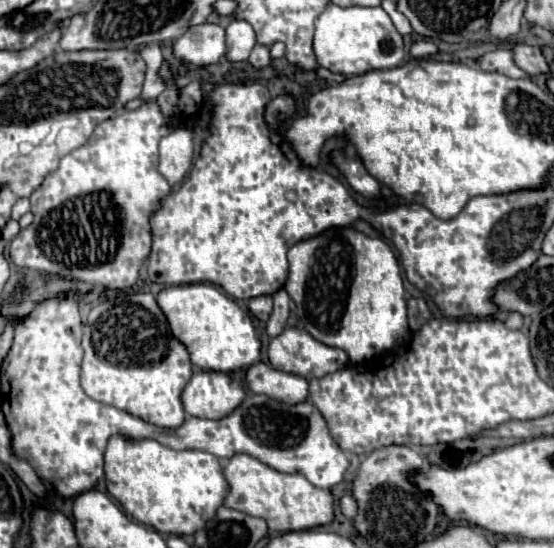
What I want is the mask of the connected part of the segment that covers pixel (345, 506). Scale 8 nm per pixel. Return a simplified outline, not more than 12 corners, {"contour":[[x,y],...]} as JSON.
{"contour":[[354,495],[340,497],[340,507],[346,517],[356,517],[358,503]]}

